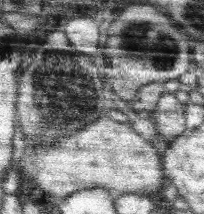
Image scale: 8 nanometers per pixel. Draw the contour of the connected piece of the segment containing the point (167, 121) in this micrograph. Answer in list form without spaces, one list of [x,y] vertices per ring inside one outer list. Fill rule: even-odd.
[[[166,92],[156,110],[159,131],[169,141],[176,140],[188,131],[186,104],[182,104],[174,92]]]

